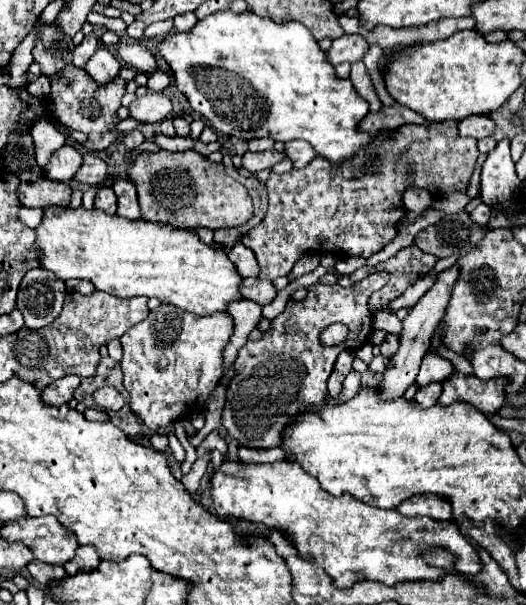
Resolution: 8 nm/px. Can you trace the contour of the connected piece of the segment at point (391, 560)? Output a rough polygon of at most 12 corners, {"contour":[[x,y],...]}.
{"contour":[[225,459],[221,517],[281,531],[339,589],[477,575],[455,521],[333,497],[291,461]]}

